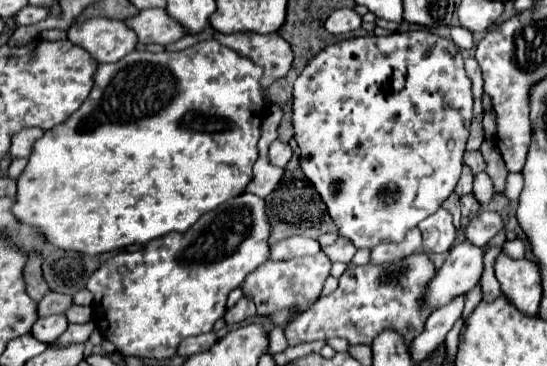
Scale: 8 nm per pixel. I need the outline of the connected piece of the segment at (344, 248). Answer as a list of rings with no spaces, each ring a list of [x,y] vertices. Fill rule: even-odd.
[[[338,236],[338,240],[326,248],[322,248],[322,252],[332,260],[332,262],[344,262],[350,264],[352,256],[356,254],[356,248],[352,246],[352,242],[348,242],[348,238]]]

